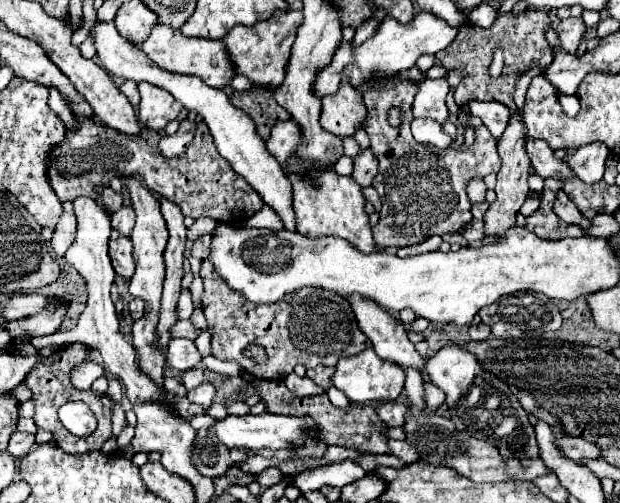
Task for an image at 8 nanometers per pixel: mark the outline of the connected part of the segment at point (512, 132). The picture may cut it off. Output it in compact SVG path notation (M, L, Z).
M515 112L511 116L511 124L507 126L507 130L503 132L501 140L497 142L497 148L499 148L499 156L501 156L501 170L497 174L497 186L495 186L495 192L497 192L497 200L489 206L489 210L485 212L483 216L483 224L485 224L485 238L487 236L503 236L511 226L515 226L515 218L517 218L517 212L519 208L523 206L523 202L527 200L529 196L529 186L527 186L527 170L531 166L531 160L525 152L525 140L523 140L523 122L519 118L519 112Z

